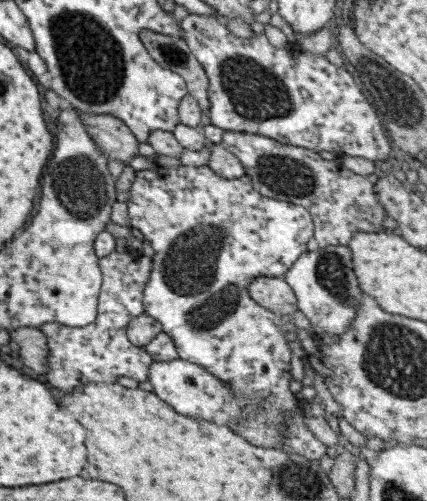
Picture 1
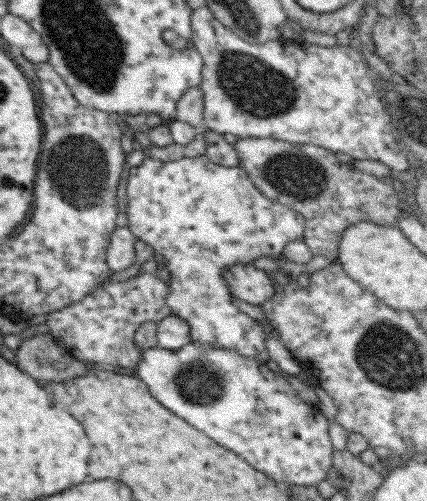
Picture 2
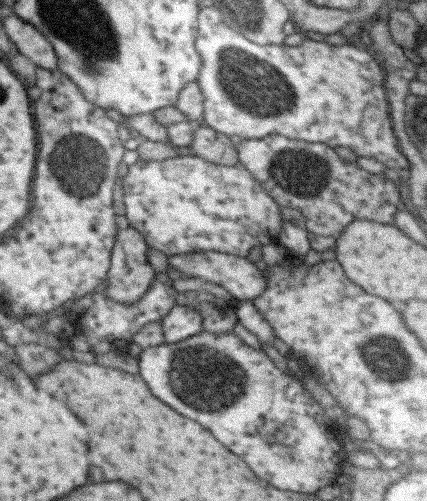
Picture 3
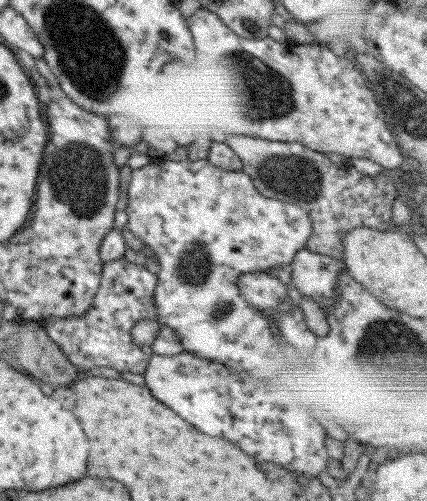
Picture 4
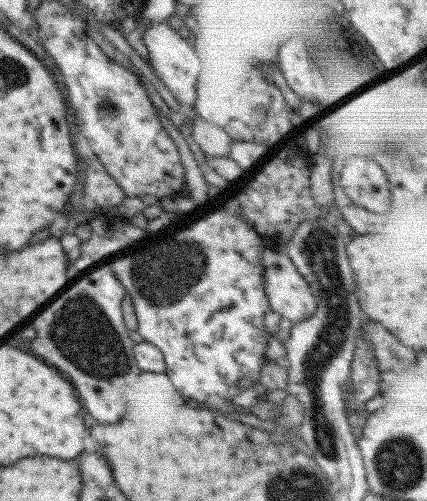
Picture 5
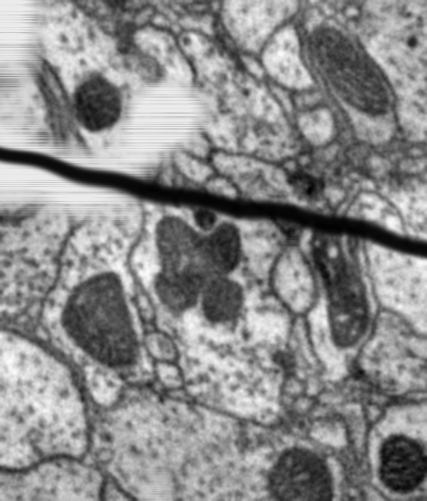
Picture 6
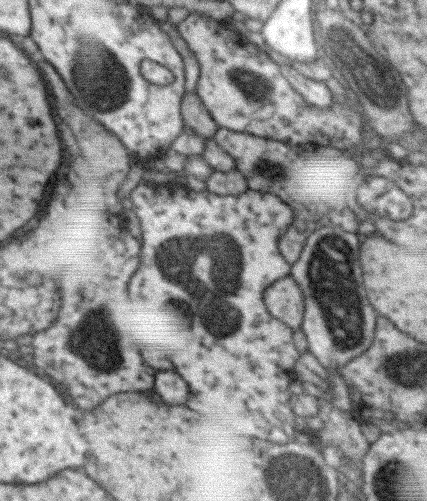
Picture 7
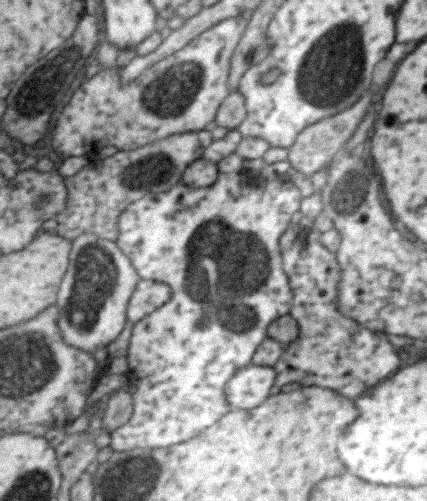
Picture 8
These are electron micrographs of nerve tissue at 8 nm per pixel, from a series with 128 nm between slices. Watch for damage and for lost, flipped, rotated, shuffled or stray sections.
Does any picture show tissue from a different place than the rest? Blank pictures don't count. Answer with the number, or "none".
none

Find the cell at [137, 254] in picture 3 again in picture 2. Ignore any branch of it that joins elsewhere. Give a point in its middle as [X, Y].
[120, 253]

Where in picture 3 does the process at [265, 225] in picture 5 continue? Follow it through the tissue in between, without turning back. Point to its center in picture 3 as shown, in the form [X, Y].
[330, 193]

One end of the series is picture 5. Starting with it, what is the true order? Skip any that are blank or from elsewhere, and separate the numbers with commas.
5, 6, 7, 8, 1, 4, 2, 3

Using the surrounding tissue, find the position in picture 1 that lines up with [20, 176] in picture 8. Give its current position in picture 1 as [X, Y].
[406, 176]

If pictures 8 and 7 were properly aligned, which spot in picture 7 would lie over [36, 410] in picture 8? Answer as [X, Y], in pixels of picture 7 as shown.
[390, 410]

